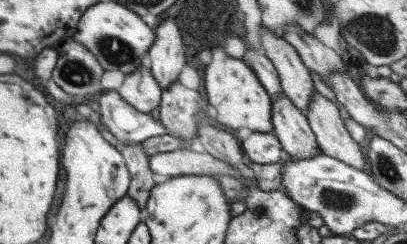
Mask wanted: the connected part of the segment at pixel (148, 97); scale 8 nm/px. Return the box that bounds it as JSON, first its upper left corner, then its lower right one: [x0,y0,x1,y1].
[116,69,160,113]

